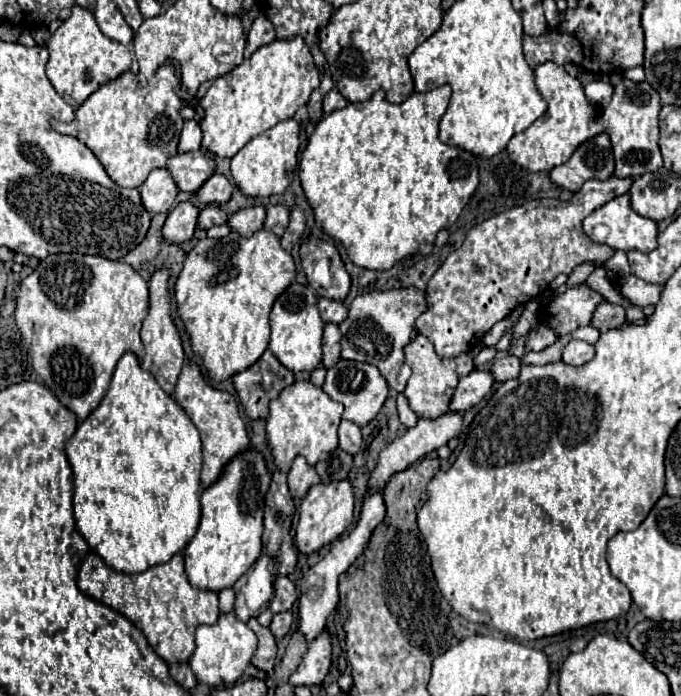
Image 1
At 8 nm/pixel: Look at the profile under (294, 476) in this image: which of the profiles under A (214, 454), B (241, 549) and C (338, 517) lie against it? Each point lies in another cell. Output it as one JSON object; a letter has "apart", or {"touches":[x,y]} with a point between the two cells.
{"A":"apart","B":"apart","C":{"touches":[310,487]}}

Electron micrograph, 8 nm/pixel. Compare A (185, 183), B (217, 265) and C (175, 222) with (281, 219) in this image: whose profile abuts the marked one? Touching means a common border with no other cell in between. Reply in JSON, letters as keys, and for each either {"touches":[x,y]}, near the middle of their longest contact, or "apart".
{"A":"apart","B":{"touches":[271,231]},"C":"apart"}

